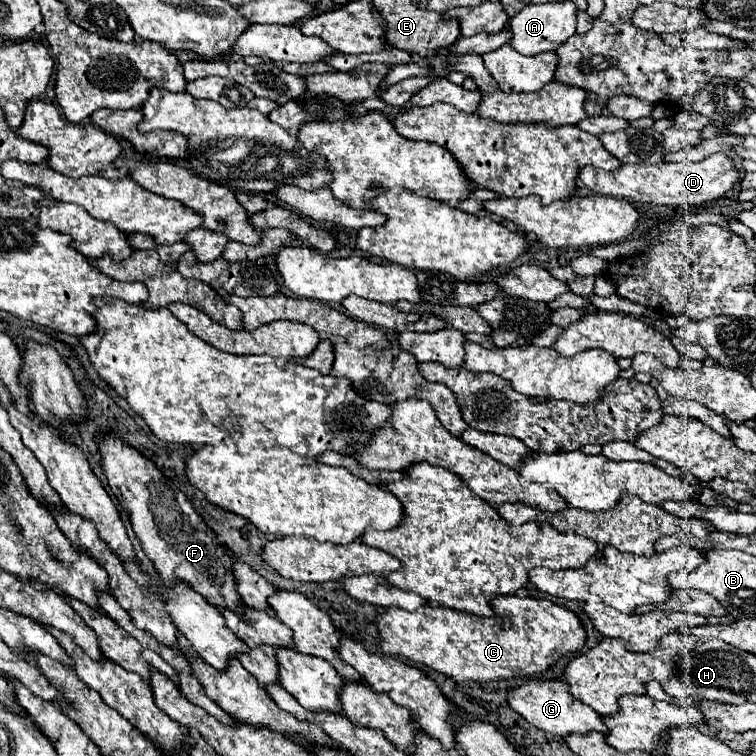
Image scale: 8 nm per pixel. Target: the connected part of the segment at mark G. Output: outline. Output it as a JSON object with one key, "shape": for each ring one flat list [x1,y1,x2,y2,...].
{"shape":[[536,678,524,680,518,688,508,690,506,702,528,724,532,724,544,732,550,732,550,734,566,736,566,734,586,734,590,730,608,732,608,728,604,726,600,716,590,706,584,706,580,700,576,700,568,692,568,684,560,682,560,680,536,680]]}

